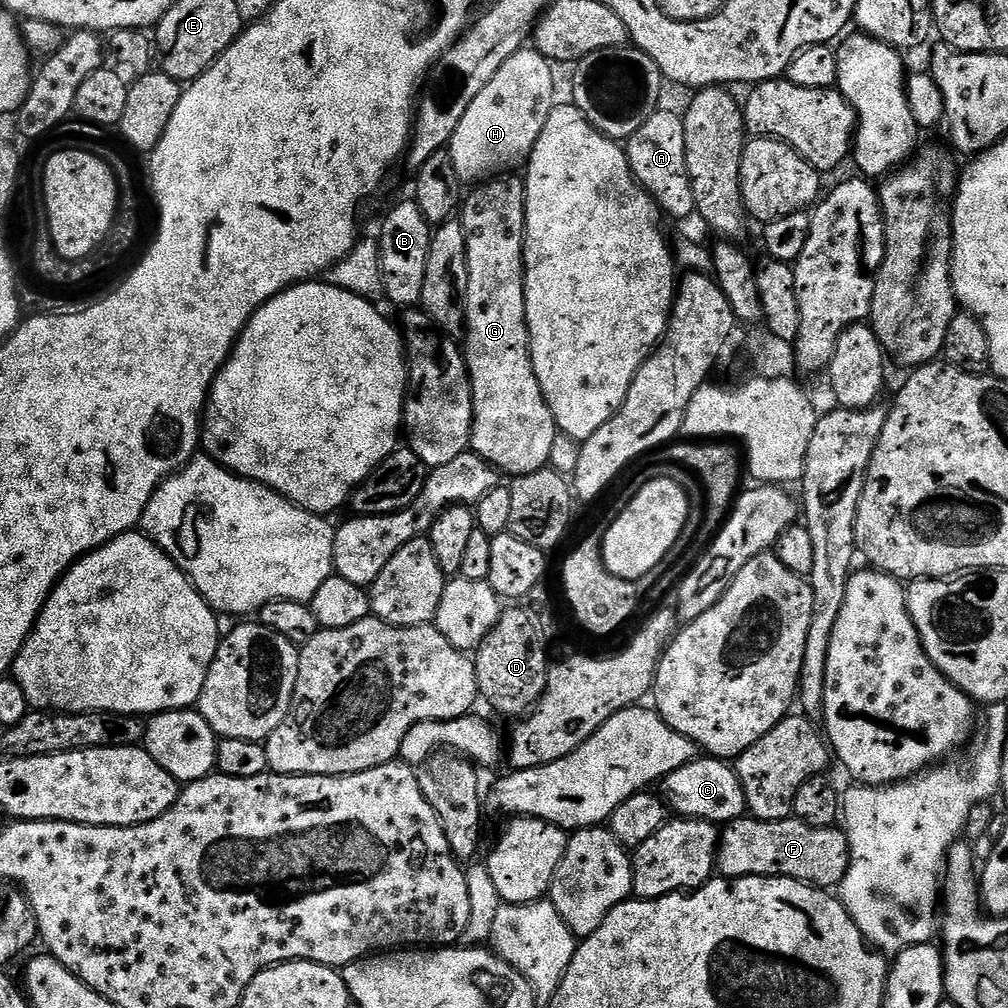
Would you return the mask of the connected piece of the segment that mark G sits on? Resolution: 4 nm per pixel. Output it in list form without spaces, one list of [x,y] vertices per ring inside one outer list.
[[[516,174],[498,175],[471,190],[473,192],[469,196],[467,193],[463,197],[462,211],[458,216],[466,234],[466,258],[468,259],[468,299],[464,305],[464,314],[466,317],[466,337],[468,336],[466,363],[468,365],[468,377],[472,383],[472,442],[470,448],[471,451],[477,452],[487,464],[497,468],[501,474],[508,475],[509,472],[509,477],[515,478],[530,475],[542,468],[549,467],[550,449],[554,447],[554,438],[558,434],[554,414],[542,394],[542,386],[538,386],[538,378],[534,374],[534,366],[532,365],[532,352],[528,348],[528,319],[526,318],[526,298],[524,297],[524,219],[526,218],[524,181]]]

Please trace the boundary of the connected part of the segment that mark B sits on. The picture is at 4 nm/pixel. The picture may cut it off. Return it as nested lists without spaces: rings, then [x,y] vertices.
[[[408,198],[396,204],[384,216],[380,224],[381,286],[383,299],[397,304],[400,310],[412,310],[422,298],[422,282],[426,282],[426,262],[430,254],[433,225],[418,210],[415,199]]]

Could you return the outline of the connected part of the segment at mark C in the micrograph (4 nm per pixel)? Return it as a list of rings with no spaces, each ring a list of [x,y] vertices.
[[[697,758],[674,770],[658,785],[659,795],[677,817],[705,820],[717,826],[739,820],[746,812],[746,796],[735,767],[729,761]]]

